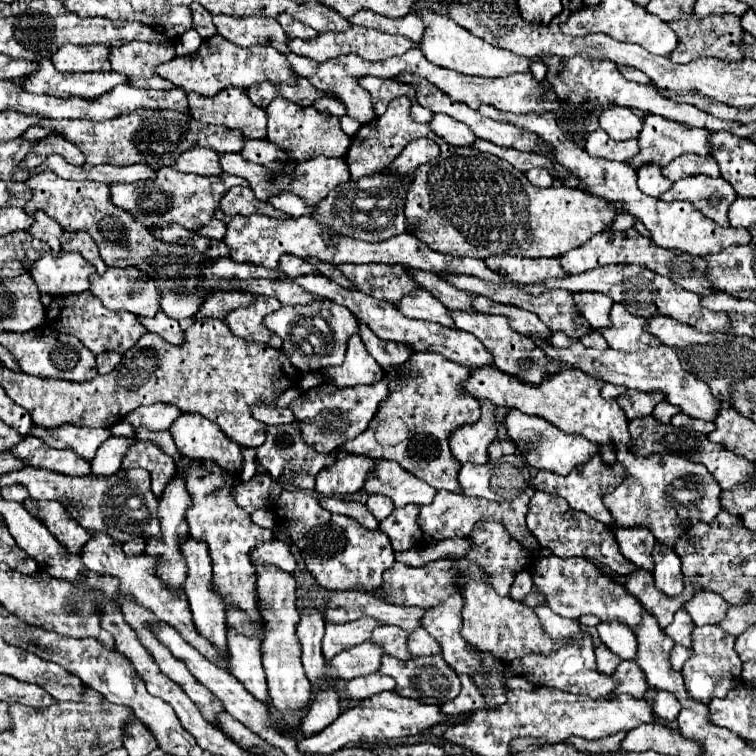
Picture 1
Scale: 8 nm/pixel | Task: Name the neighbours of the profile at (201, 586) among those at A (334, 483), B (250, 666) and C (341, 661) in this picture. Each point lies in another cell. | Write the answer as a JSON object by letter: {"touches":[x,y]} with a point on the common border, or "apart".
{"A":"apart","B":{"touches":[227,645]},"C":"apart"}

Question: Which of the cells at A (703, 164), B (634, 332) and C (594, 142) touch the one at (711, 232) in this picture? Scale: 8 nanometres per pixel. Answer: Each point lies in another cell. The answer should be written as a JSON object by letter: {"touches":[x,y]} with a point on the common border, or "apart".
{"A":"apart","B":"apart","C":{"touches":[602,157]}}

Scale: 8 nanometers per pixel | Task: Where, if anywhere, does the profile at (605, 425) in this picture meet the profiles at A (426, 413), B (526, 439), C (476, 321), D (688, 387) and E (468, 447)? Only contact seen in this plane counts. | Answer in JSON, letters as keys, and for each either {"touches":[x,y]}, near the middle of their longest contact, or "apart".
{"A":{"touches":[466,389]},"B":{"touches":[556,426]},"C":{"touches":[518,379]},"D":{"touches":[589,375]},"E":{"touches":[490,401]}}

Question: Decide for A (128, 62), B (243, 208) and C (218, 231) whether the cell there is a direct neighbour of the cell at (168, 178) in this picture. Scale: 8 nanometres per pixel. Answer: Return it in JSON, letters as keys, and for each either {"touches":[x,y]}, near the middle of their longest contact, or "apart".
{"A":"apart","B":{"touches":[226,193]},"C":{"touches":[205,223]}}

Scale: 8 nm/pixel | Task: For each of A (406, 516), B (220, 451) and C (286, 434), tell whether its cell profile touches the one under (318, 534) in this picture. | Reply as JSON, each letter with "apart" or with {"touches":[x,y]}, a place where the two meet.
{"A":{"touches":[388,538]},"B":"apart","C":{"touches":[303,490]}}

